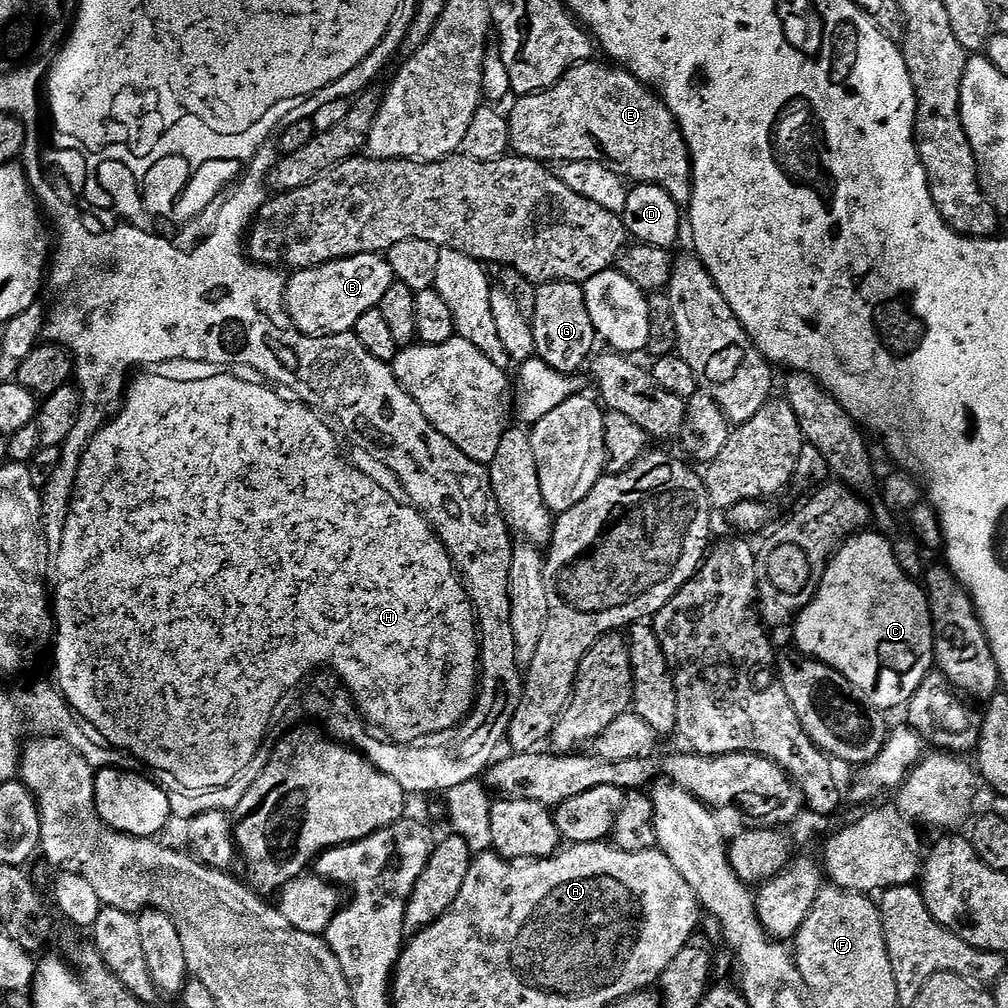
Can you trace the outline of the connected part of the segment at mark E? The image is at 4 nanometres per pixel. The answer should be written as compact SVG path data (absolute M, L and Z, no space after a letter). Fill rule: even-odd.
M595 59L585 60L582 64L575 64L572 69L561 78L558 83L549 88L544 88L540 92L533 92L530 96L521 96L515 102L512 112L508 116L508 129L510 130L511 151L517 156L524 156L528 160L538 160L541 162L552 162L548 160L582 161L604 164L609 170L614 171L620 177L627 178L629 181L639 184L656 184L662 190L668 192L670 198L679 206L687 206L692 202L692 153L688 150L688 144L680 133L680 126L672 116L671 110L660 99L653 89L649 88L644 81L633 76L627 68L613 66L611 63L596 64Z

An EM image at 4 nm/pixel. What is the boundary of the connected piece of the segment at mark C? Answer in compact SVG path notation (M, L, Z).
M861 530L848 537L843 544L837 547L834 555L829 559L828 568L824 572L824 577L820 583L820 589L816 592L816 597L812 599L803 612L795 617L796 624L796 644L795 647L803 652L805 656L812 656L816 660L821 660L824 664L829 664L834 670L838 670L848 681L856 687L857 692L864 697L865 704L872 705L873 708L888 714L891 708L903 709L913 696L921 691L924 679L928 676L928 671L934 668L934 649L932 646L932 615L928 609L928 593L923 587L916 585L917 581L902 570L902 566L895 558L893 541L887 540L884 536L879 536L873 530Z

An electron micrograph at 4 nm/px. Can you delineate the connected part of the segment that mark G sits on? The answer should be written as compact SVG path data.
M551 280L549 284L539 285L531 325L535 355L546 362L546 366L559 372L576 374L584 363L585 367L593 359L597 351L596 327L594 322L590 322L590 310L586 310L586 298L581 285L571 284L568 280Z

